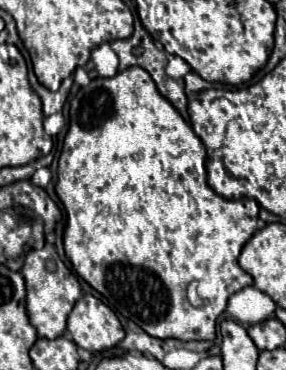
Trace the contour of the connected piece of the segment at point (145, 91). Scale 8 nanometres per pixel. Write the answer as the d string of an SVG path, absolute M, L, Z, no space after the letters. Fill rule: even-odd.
M130 67L122 73L118 73L112 79L94 79L88 87L82 87L74 99L70 101L70 129L68 135L64 139L62 145L62 153L58 159L58 183L56 183L56 195L60 197L64 211L66 211L66 227L64 227L64 249L66 255L74 267L74 271L90 285L94 287L108 305L104 305L100 299L96 299L94 295L84 295L72 309L72 313L68 315L68 331L72 333L72 339L78 347L88 349L88 351L102 351L108 347L114 347L116 343L120 343L124 339L124 329L118 321L118 317L114 315L114 311L118 311L120 315L124 315L126 319L134 321L136 325L140 325L148 335L158 337L158 339L182 339L182 341L190 341L190 339L204 339L204 341L214 341L216 339L216 321L218 317L224 313L228 299L252 285L252 275L248 275L240 265L238 265L238 255L242 251L242 247L246 245L246 241L256 233L258 229L258 203L254 199L238 199L238 201L230 201L224 199L220 195L216 195L206 181L206 171L204 171L204 145L200 143L200 139L196 137L196 133L192 131L192 127L184 121L184 117L156 91L156 85L152 83L152 77L140 69L140 67ZM190 281L198 281L198 291L200 297L204 299L204 307L196 309L188 303L186 299L186 287Z

